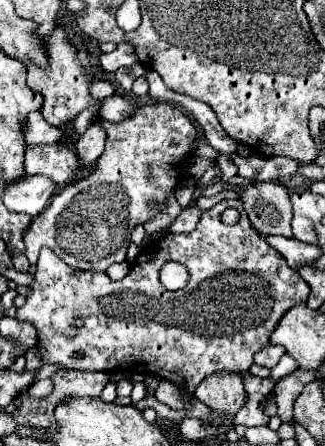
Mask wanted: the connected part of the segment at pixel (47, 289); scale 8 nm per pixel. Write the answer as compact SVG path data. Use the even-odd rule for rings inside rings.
M224 199L202 213L198 227L192 233L166 233L152 241L152 245L136 257L130 275L122 281L112 281L104 271L74 271L52 249L44 247L36 263L36 273L26 295L26 303L16 311L16 319L34 325L42 363L54 363L62 369L108 373L138 371L158 375L192 395L196 385L214 371L224 371L230 367L230 371L246 373L254 365L256 351L260 351L260 347L268 347L280 315L284 315L284 311L296 303L306 303L308 293L308 283L294 269L290 269L284 257L252 229L244 215L242 203L238 199ZM228 207L234 207L240 213L240 219L234 225L226 225L220 219L222 211ZM166 261L182 263L188 269L190 279L184 289L168 291L160 283L160 269ZM76 319L82 321L80 327L74 325ZM76 351L82 351L84 359L74 359L72 355Z

